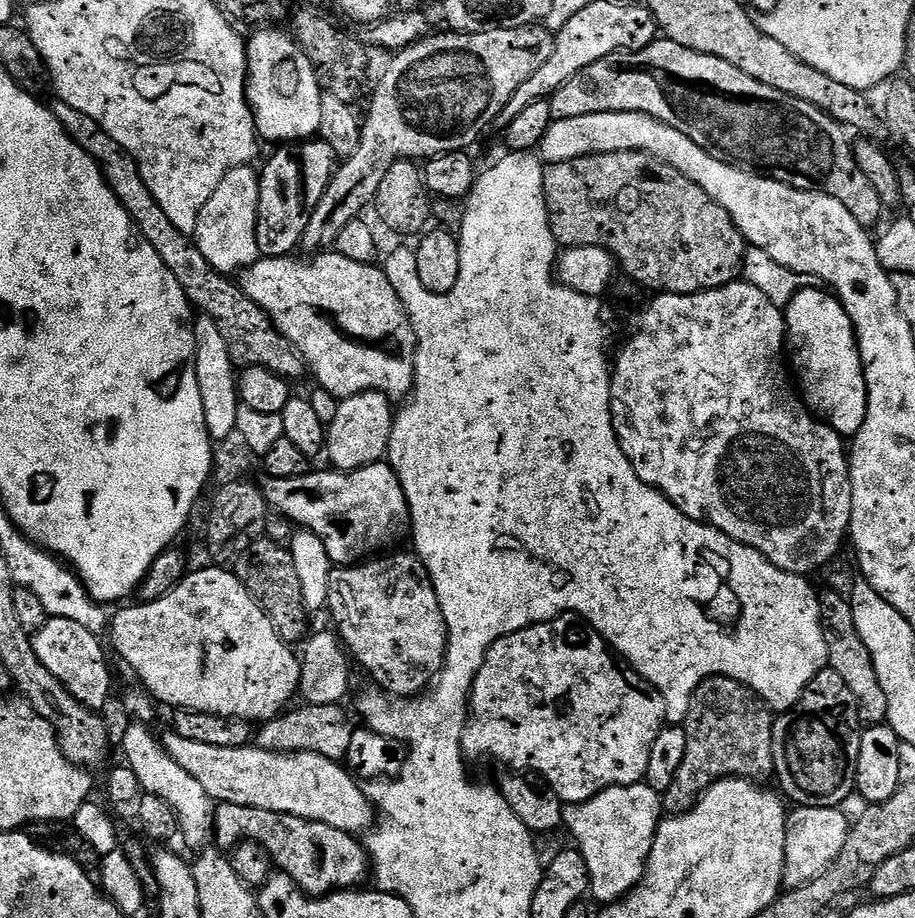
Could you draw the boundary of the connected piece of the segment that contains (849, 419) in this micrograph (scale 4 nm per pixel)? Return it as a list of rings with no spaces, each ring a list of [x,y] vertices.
[[[820,286],[801,288],[783,313],[790,364],[808,411],[839,436],[856,436],[862,430],[862,422],[866,422],[868,387],[856,342],[856,327],[850,322],[850,314],[846,314],[840,297]]]

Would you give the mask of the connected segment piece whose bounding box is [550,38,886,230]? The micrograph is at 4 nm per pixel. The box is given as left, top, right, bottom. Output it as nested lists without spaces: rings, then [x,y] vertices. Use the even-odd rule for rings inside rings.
[[[658,38],[650,46],[646,46],[637,52],[615,52],[613,56],[607,56],[598,62],[594,62],[594,66],[586,66],[586,70],[574,74],[574,78],[570,78],[570,82],[566,82],[566,86],[562,86],[550,97],[550,103],[553,117],[558,120],[562,118],[582,118],[586,114],[606,114],[607,112],[641,112],[647,116],[654,116],[656,119],[663,120],[666,124],[672,124],[678,131],[687,134],[699,148],[706,150],[706,154],[710,154],[727,164],[733,164],[735,168],[742,168],[745,172],[755,172],[758,176],[768,176],[772,180],[789,184],[789,186],[798,190],[821,192],[830,198],[838,198],[838,202],[842,202],[842,206],[846,206],[846,210],[850,210],[850,214],[854,214],[854,218],[858,218],[860,225],[869,230],[875,229],[874,226],[879,222],[880,215],[885,215],[886,212],[884,204],[874,190],[874,186],[870,186],[866,174],[862,174],[862,170],[858,170],[853,141],[851,139],[848,141],[849,133],[841,125],[837,124],[832,117],[822,110],[810,106],[810,102],[790,98],[790,94],[782,94],[782,90],[774,90],[774,86],[765,86],[763,82],[757,82],[756,79],[750,78],[750,74],[742,74],[742,70],[738,70],[738,66],[730,66],[730,62],[722,62],[722,58],[714,58],[710,54],[698,54],[694,50],[686,50],[686,46],[678,46],[678,42],[667,38]]]

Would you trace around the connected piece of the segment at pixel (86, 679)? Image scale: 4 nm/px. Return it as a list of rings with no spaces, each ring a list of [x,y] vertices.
[[[53,616],[46,622],[40,632],[32,636],[32,645],[46,670],[78,698],[88,708],[103,709],[108,695],[112,692],[112,672],[108,669],[108,660],[104,657],[104,648],[100,645],[101,637],[97,633],[86,630],[86,626],[78,626],[78,622],[70,622],[66,618]]]

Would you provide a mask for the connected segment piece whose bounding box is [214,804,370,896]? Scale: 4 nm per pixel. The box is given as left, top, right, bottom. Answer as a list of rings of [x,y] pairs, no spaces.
[[[216,804],[214,808],[214,840],[224,850],[231,850],[237,844],[251,842],[261,844],[267,850],[273,865],[286,875],[309,896],[327,896],[329,892],[352,890],[364,879],[370,876],[370,857],[365,845],[360,844],[355,835],[342,830],[334,830],[334,826],[326,826],[326,822],[314,822],[306,818],[294,818],[290,814],[278,814],[274,810],[258,810],[246,806],[234,806],[233,804]]]

